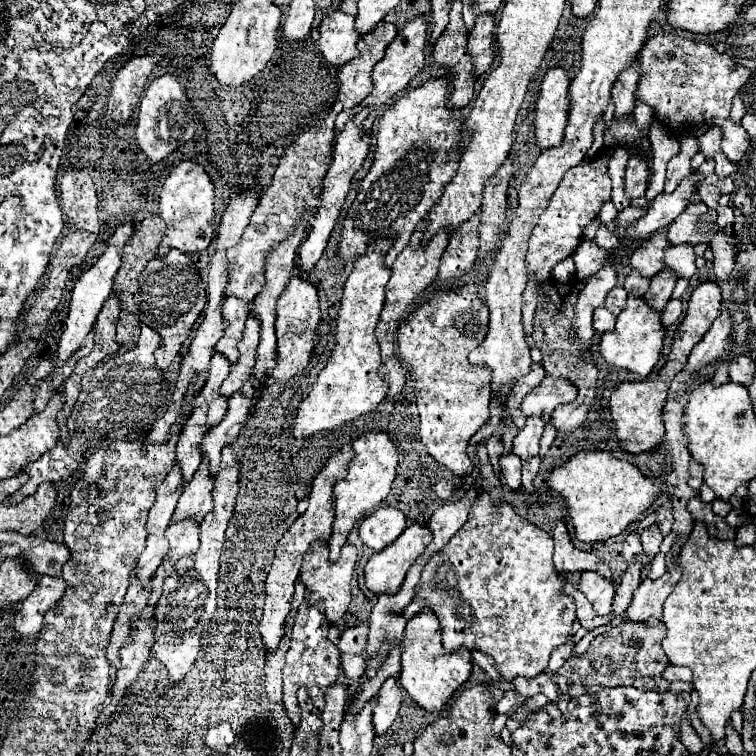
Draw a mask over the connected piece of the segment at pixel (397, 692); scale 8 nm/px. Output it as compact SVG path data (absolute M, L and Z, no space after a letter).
M395 676L387 678L379 690L379 702L373 714L373 726L377 734L385 734L387 728L393 724L401 704L401 686Z

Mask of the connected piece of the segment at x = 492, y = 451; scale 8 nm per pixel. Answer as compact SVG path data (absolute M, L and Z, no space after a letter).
M489 438L487 440L487 450L489 450L489 462L493 464L495 474L499 474L499 456L505 452L505 444L503 438Z

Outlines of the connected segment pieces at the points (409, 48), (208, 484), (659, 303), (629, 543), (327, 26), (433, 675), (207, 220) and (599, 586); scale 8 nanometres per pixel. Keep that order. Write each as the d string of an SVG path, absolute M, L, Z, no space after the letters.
M417 16L413 20L407 20L403 30L397 34L397 38L389 44L385 58L381 62L375 64L373 68L373 90L369 94L369 98L363 102L363 106L369 106L373 110L373 116L387 106L387 102L397 96L401 90L405 90L409 86L409 82L421 72L423 64L425 64L425 42L427 42L427 20L425 16Z
M203 458L193 480L189 484L185 484L185 490L179 496L173 520L177 522L177 520L185 520L185 518L195 518L197 522L201 522L205 518L205 514L209 514L213 510L211 492L213 492L213 478L209 474L207 458Z
M663 268L663 272L657 272L651 278L649 290L645 292L647 304L653 306L655 310L663 310L665 304L669 302L669 298L671 298L671 292L673 292L677 280L679 280L679 276L675 276L669 268Z
M631 532L625 540L625 550L623 550L623 556L625 560L631 564L635 560L635 556L639 556L643 552L643 546L641 546L641 540L639 540L639 534L637 532Z
M335 10L323 18L319 34L321 38L317 44L329 64L343 66L359 54L357 40L361 38L361 34L355 28L355 16Z
M421 612L407 622L405 638L401 640L401 672L399 682L407 694L427 712L445 710L449 698L459 686L463 686L471 676L473 660L467 648L455 652L445 652L441 646L441 628L433 612Z
M179 162L167 176L161 196L159 196L159 216L163 218L167 232L161 240L157 256L163 258L167 250L177 248L185 254L203 252L213 238L213 182L209 180L205 168L195 162Z
M583 572L577 588L587 596L587 600L593 604L595 614L605 616L611 612L611 602L617 592L617 586L601 578L597 572Z

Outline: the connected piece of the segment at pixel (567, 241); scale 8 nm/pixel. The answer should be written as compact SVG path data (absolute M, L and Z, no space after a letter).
M601 154L597 160L583 162L567 176L563 176L559 188L555 190L547 210L541 214L539 224L535 226L531 238L529 238L529 250L527 250L527 278L529 280L539 280L547 282L551 278L553 268L571 256L575 248L583 240L583 228L599 214L603 202L611 198L611 178L607 174L607 164L609 164L611 154Z

